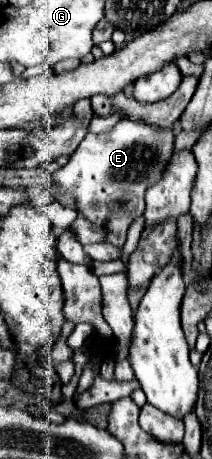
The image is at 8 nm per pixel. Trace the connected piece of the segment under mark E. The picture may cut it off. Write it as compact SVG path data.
M122 120L106 134L86 134L78 152L54 174L54 180L62 192L76 198L84 218L110 232L106 242L124 246L128 226L144 212L146 188L160 180L172 150L174 134L170 130Z

